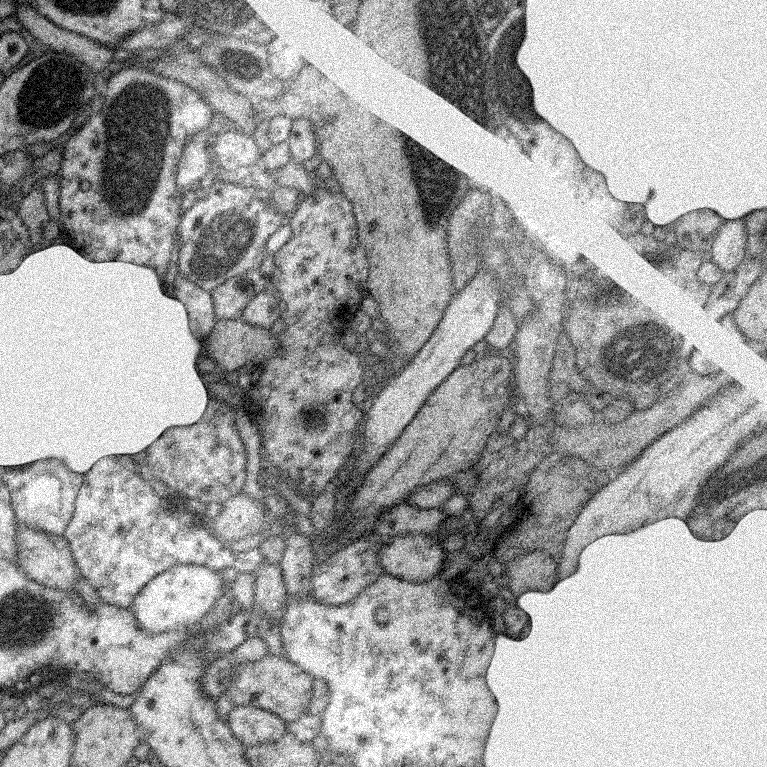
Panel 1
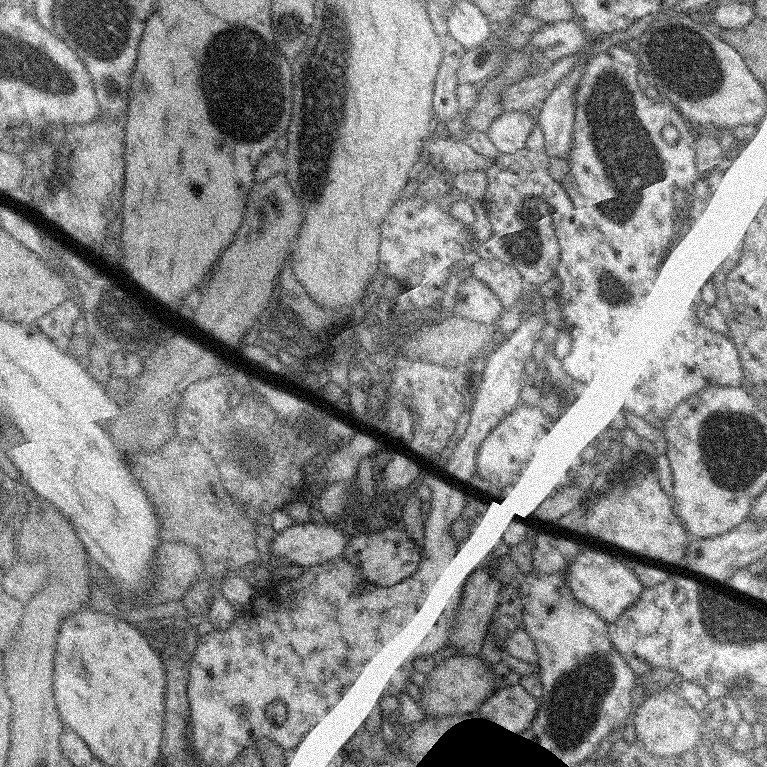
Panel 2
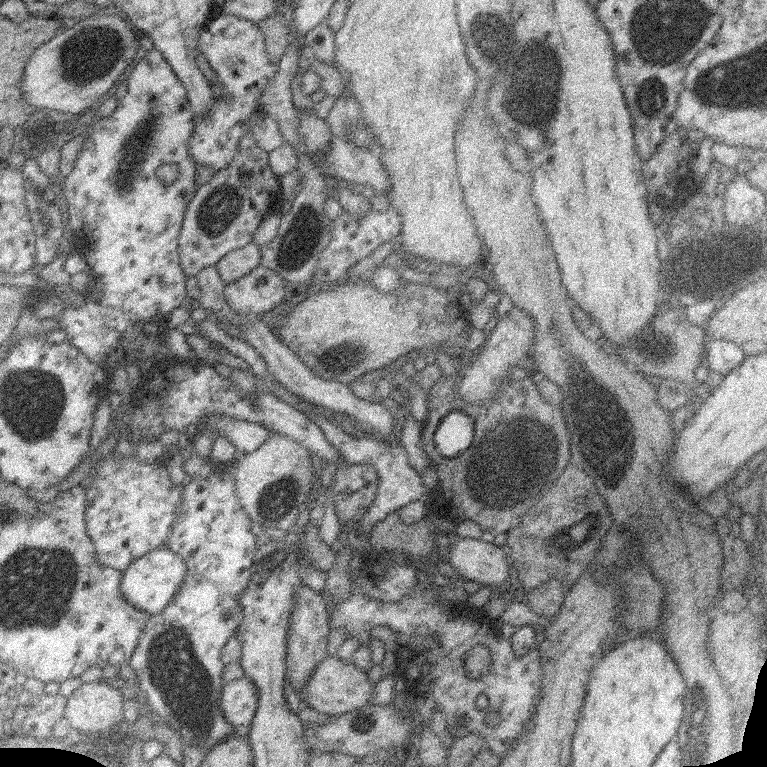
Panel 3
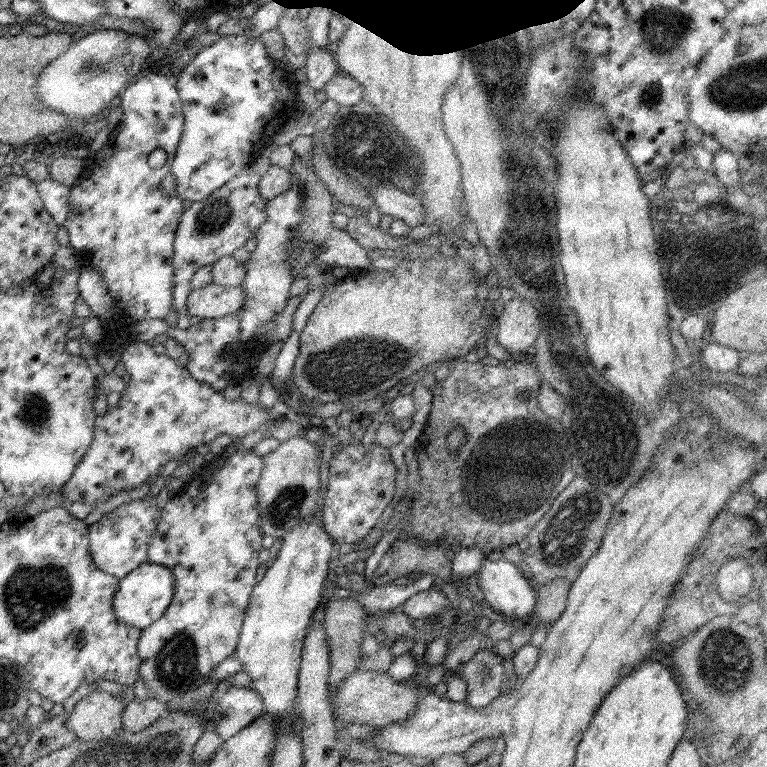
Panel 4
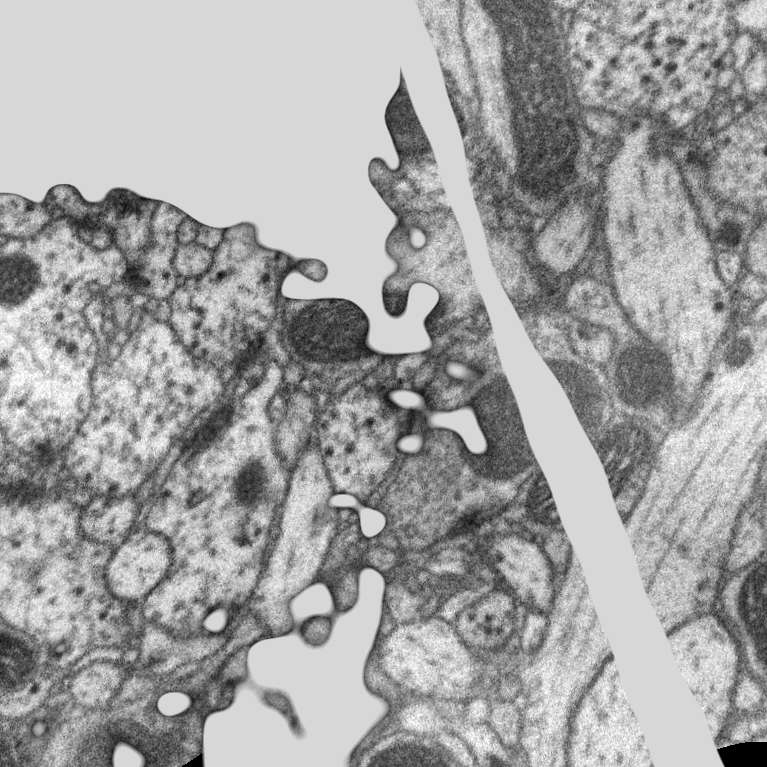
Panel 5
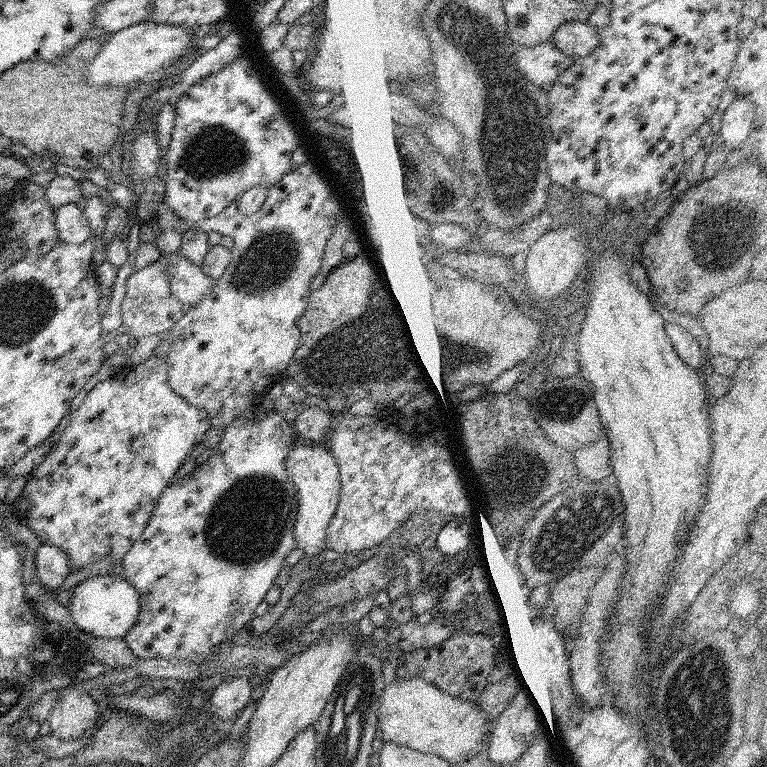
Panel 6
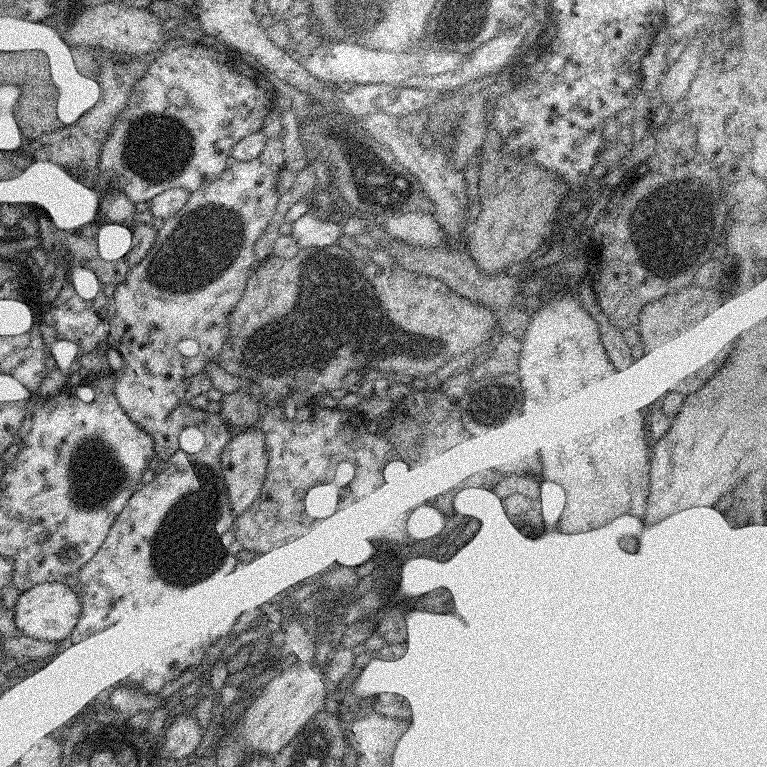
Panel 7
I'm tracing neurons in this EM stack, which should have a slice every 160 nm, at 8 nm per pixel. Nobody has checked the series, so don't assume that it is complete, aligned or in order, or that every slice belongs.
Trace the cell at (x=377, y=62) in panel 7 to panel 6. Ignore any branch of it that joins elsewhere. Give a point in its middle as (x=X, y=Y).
(x=542, y=64)

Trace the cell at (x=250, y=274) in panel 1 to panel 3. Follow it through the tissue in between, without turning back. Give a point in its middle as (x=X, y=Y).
(x=235, y=264)

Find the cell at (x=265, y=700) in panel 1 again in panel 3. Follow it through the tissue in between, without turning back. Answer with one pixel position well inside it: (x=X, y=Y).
(x=336, y=688)

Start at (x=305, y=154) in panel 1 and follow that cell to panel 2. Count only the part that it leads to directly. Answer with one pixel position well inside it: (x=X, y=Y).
(x=443, y=102)

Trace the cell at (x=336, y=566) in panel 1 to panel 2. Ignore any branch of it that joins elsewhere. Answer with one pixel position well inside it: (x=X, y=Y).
(x=386, y=559)

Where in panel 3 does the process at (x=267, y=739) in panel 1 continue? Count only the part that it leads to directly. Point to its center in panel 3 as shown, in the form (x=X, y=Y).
(x=238, y=702)

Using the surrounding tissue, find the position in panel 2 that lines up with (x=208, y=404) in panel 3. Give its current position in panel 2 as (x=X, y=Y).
(x=528, y=421)

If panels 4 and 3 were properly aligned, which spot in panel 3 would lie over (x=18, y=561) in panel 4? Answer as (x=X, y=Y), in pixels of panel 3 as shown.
(x=14, y=547)

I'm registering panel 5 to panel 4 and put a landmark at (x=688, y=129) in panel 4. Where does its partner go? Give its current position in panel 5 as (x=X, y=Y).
(x=722, y=58)

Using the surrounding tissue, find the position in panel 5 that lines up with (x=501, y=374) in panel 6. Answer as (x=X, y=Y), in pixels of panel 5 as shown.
(x=533, y=311)

